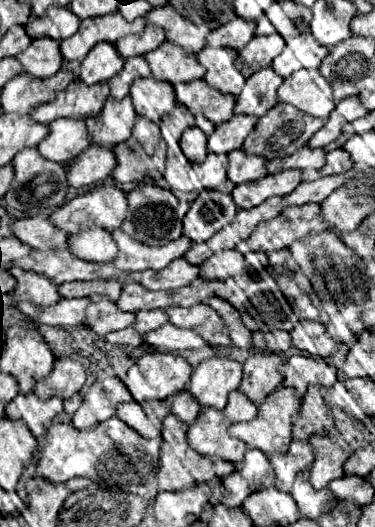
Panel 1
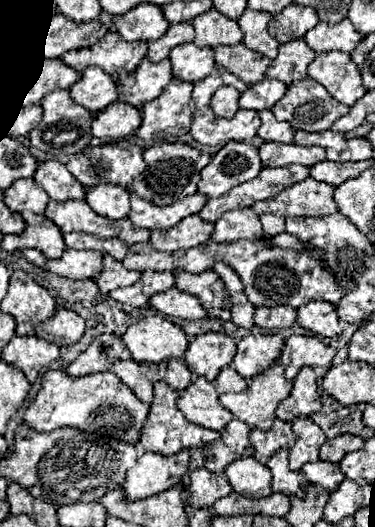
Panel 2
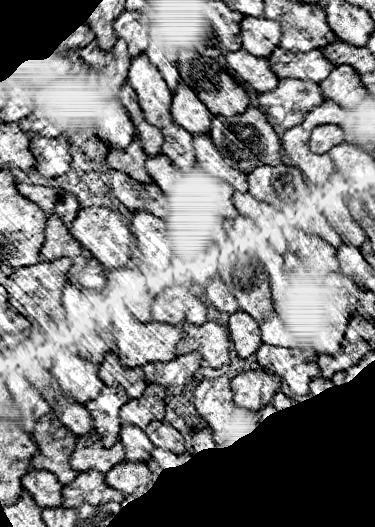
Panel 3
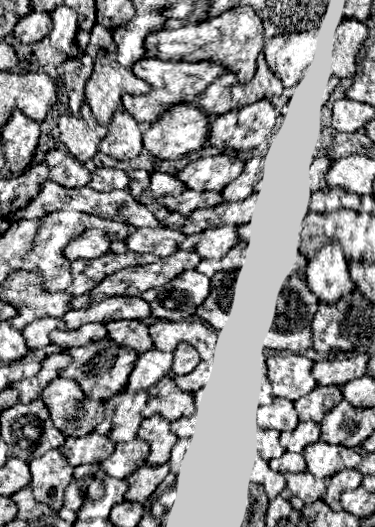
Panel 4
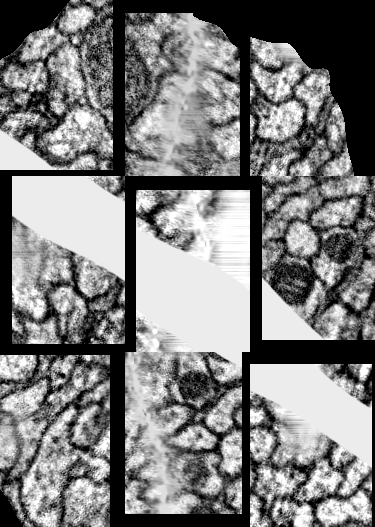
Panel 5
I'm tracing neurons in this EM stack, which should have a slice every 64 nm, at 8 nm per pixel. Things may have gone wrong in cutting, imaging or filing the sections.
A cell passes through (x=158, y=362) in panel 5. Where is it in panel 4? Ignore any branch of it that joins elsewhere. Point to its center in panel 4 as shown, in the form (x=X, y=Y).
(x=132, y=280)

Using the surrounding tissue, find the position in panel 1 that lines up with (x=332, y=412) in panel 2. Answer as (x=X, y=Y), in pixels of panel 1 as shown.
(x=347, y=428)

